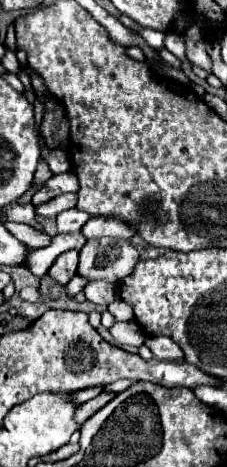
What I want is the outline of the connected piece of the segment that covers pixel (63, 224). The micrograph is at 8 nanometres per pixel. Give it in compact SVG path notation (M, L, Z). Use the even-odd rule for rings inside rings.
M66 210L62 214L58 214L58 232L80 232L82 226L90 220L90 214L88 212L82 212L82 210Z

